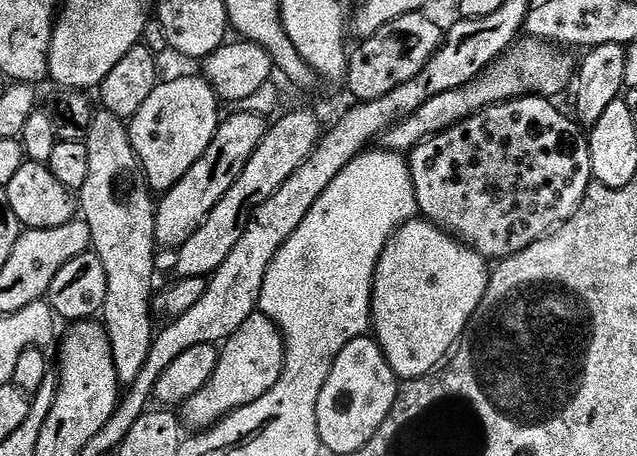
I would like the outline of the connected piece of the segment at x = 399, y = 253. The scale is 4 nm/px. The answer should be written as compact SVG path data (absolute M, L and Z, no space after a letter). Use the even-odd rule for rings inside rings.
M424 227L421 233L404 233L408 231L400 231L393 236L392 240L384 246L384 253L380 256L380 262L376 265L376 280L372 290L372 324L371 328L374 330L374 340L379 345L380 350L383 351L385 359L390 363L393 372L396 373L397 378L401 382L407 383L410 381L417 381L419 377L429 376L437 368L436 364L440 360L443 362L445 358L453 352L454 346L459 342L460 338L464 336L465 329L468 328L470 322L477 316L480 304L482 303L486 291L488 290L488 282L490 280L490 269L487 269L485 258L481 257L479 253L471 251L451 236L441 230L432 227ZM420 277L420 294L416 294L416 280Z

